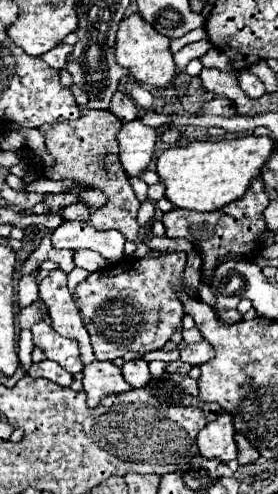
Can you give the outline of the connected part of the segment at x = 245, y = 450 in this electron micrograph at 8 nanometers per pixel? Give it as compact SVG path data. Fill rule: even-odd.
M236 433L236 445L238 445L238 461L242 465L254 463L260 457L260 453L254 449L254 445L242 433Z

